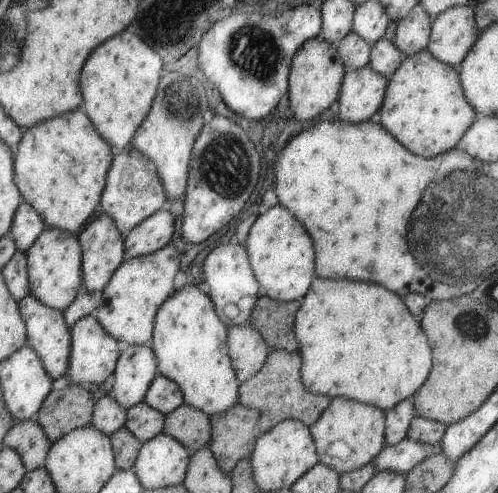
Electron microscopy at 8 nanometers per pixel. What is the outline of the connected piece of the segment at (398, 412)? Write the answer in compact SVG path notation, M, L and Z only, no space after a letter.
M405 398L384 411L384 443L393 445L407 435L411 419L415 415L411 398Z

